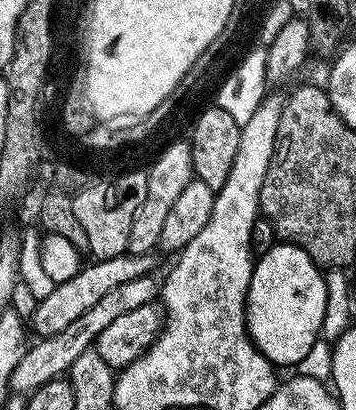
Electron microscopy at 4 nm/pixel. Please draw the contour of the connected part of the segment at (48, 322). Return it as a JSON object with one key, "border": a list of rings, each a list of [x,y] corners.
{"border":[[[152,254],[143,256],[126,255],[124,257],[116,257],[113,260],[97,261],[93,266],[82,268],[81,273],[71,279],[70,282],[56,286],[51,297],[47,297],[38,302],[37,309],[33,315],[33,325],[31,321],[31,329],[37,333],[37,337],[44,339],[46,337],[54,337],[62,334],[67,327],[71,327],[76,320],[81,319],[87,311],[91,311],[92,307],[100,302],[108,294],[117,287],[121,287],[124,283],[129,283],[133,279],[146,277],[155,270],[155,257]]]}

